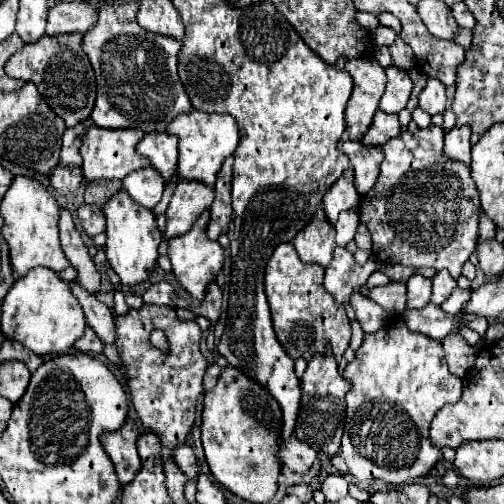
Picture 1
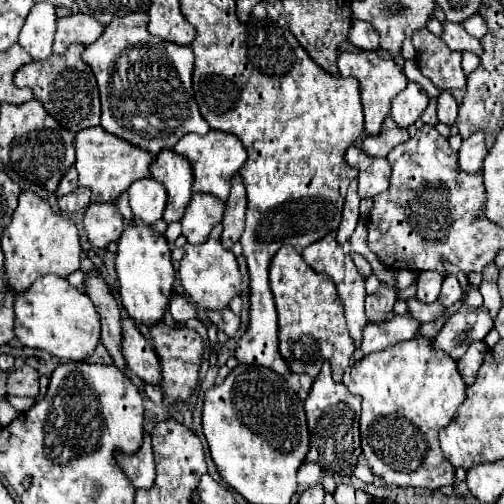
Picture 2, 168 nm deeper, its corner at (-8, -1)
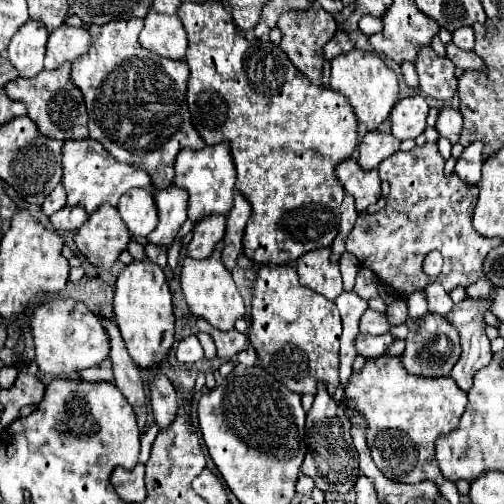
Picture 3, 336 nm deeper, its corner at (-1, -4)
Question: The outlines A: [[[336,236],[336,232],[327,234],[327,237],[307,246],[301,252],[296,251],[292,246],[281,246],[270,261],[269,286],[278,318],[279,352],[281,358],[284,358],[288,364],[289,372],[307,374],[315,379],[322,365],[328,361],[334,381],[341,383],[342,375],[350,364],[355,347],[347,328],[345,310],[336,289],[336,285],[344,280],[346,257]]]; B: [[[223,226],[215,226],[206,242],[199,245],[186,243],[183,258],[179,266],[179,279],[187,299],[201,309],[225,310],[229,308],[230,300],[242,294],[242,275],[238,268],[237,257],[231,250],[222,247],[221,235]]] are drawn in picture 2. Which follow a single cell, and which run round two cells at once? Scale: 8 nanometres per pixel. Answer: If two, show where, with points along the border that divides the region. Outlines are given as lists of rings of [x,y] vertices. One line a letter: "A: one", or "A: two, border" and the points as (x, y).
A: two, border (300, 252), (301, 257), (317, 273), (324, 273), (335, 285)
B: one

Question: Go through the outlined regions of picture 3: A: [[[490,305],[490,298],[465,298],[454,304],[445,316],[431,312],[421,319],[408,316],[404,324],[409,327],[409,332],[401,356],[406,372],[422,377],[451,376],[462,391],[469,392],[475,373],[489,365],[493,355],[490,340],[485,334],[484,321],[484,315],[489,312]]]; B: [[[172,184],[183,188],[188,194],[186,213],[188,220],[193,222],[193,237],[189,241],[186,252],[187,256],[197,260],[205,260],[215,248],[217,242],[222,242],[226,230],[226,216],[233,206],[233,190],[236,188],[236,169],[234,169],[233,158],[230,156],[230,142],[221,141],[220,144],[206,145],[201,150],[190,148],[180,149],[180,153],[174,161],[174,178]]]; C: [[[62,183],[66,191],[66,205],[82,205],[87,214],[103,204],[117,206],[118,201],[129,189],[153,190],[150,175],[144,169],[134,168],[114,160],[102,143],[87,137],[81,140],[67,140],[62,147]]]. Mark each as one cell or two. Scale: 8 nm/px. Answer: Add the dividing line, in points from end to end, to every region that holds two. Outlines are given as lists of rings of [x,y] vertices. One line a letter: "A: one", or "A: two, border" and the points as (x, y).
A: two, border (443, 316), (458, 333), (461, 348), (458, 359), (449, 373), (450, 375)
B: two, border (225, 216), (210, 214), (193, 224)
C: one

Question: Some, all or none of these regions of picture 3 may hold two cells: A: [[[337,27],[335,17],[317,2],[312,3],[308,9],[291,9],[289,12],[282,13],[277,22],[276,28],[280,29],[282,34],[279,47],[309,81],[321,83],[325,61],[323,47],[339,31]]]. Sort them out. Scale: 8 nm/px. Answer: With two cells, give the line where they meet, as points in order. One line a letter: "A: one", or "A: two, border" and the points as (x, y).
A: one

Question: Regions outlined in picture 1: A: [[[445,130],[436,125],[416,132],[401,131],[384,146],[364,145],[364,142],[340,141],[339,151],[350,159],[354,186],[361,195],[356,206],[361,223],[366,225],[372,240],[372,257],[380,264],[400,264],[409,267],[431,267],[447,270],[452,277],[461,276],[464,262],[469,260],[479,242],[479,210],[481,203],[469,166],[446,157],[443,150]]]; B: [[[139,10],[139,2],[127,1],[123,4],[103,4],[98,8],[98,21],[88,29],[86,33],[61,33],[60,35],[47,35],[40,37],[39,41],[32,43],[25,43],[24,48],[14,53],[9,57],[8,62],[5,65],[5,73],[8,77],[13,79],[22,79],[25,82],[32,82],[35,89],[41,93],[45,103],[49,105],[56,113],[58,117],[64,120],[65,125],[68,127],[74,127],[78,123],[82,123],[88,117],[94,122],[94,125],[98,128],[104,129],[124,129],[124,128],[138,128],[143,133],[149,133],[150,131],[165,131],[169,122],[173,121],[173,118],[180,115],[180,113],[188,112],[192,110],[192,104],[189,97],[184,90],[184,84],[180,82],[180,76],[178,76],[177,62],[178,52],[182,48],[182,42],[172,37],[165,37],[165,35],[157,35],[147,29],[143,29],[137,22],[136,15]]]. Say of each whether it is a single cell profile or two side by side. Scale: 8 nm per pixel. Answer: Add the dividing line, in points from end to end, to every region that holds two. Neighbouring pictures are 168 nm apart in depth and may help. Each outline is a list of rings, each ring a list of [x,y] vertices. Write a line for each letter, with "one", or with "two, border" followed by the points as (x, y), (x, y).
A: two, border (382, 146), (384, 156), (379, 164), (375, 183), (361, 195)
B: two, border (83, 34), (81, 48), (91, 64), (96, 85), (96, 95), (91, 116)

